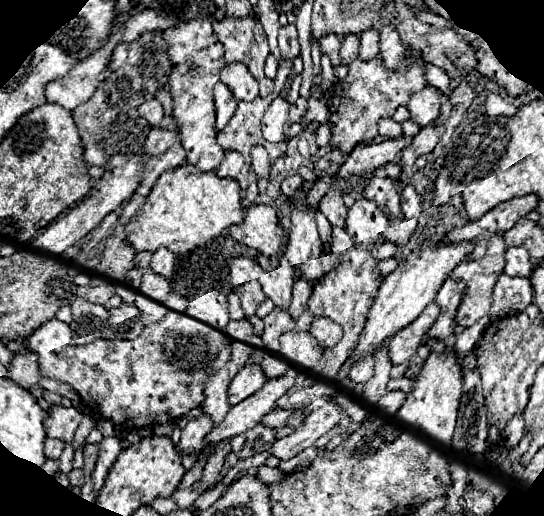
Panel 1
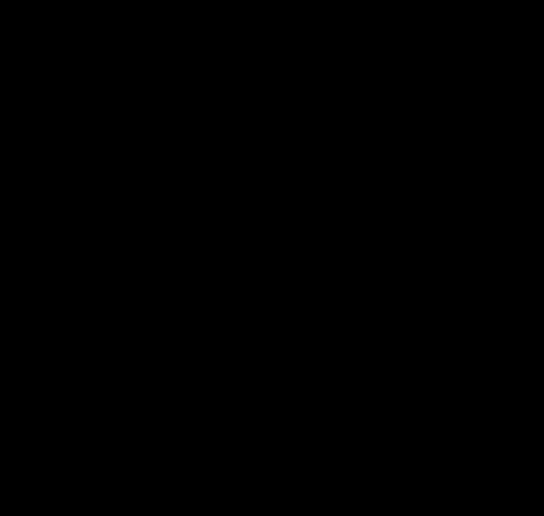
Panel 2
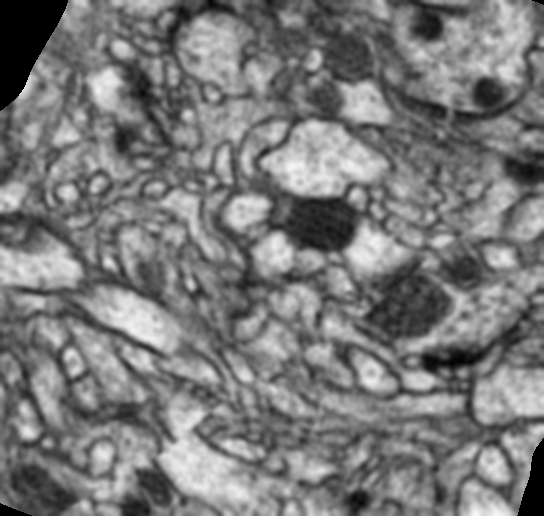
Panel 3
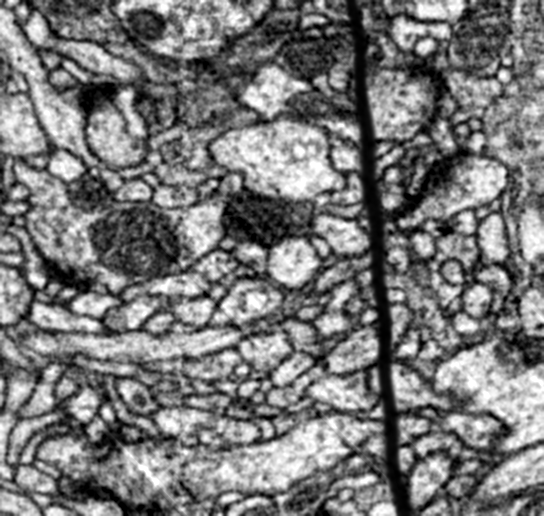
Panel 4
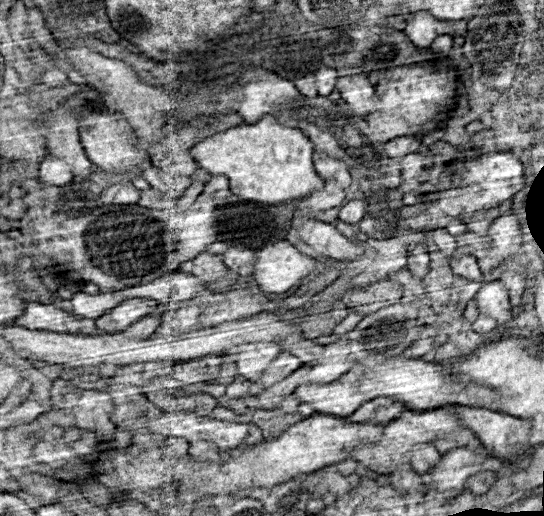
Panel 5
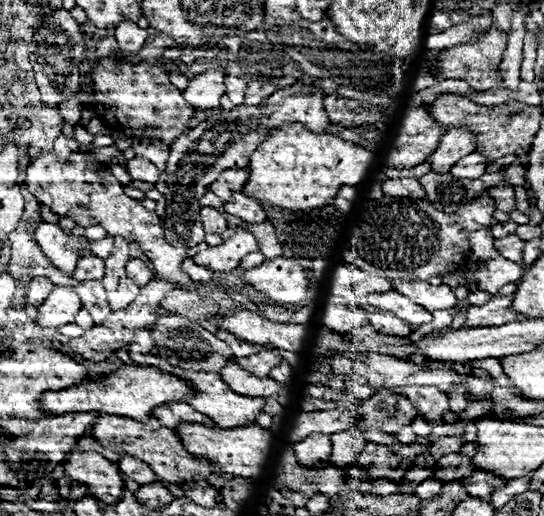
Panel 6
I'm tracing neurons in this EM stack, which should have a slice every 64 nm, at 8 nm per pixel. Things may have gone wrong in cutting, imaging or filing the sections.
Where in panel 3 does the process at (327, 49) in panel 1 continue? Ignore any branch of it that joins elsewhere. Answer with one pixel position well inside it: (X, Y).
(111, 89)

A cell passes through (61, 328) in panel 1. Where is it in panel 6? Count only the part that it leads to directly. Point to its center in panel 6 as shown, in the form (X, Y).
(469, 167)

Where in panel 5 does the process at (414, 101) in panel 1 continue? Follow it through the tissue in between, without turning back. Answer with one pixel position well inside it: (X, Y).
(493, 299)

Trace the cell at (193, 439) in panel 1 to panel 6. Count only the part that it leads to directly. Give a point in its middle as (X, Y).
(435, 299)

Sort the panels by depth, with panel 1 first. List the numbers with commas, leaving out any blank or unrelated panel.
1, 3, 4, 5, 6

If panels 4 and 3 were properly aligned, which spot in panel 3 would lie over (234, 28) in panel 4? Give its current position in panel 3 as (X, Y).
(419, 60)

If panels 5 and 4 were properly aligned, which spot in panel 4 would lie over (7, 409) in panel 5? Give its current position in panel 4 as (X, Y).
(12, 408)

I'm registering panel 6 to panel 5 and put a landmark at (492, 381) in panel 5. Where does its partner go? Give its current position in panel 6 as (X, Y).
(61, 385)

